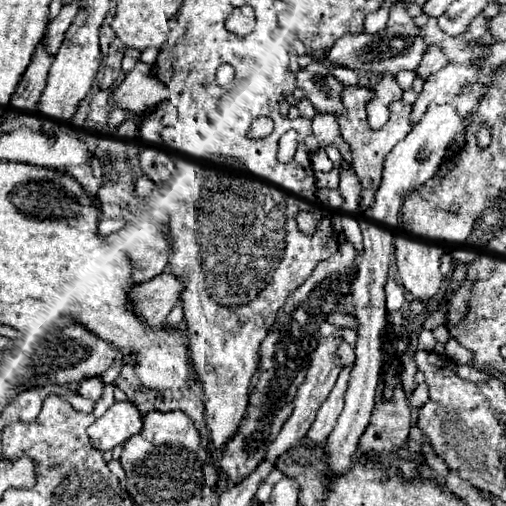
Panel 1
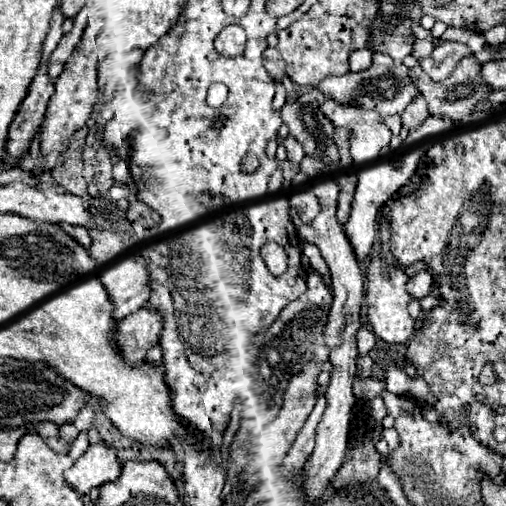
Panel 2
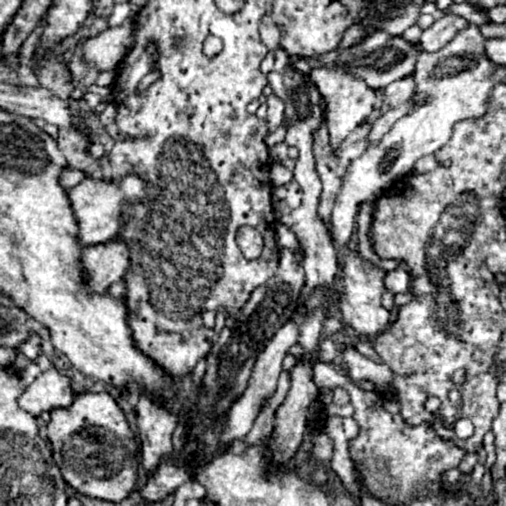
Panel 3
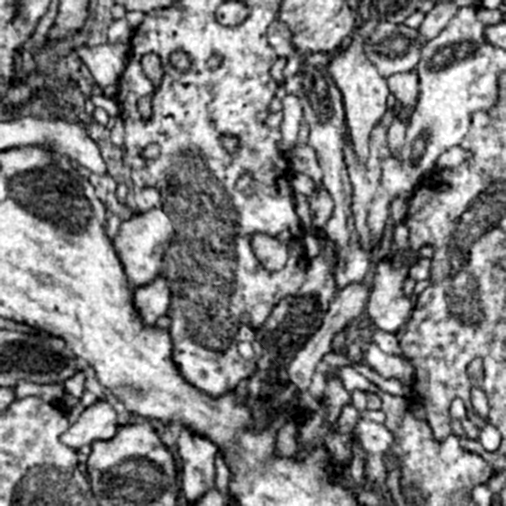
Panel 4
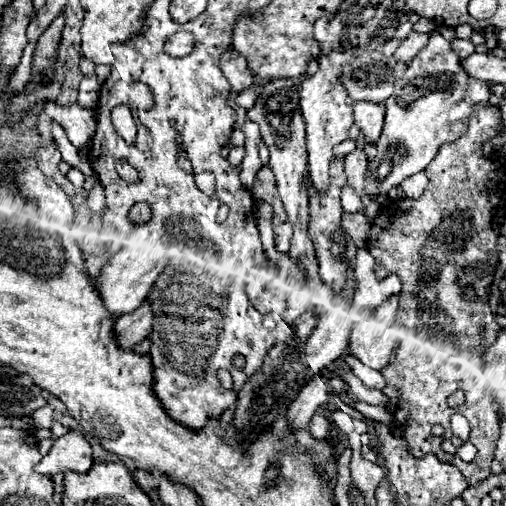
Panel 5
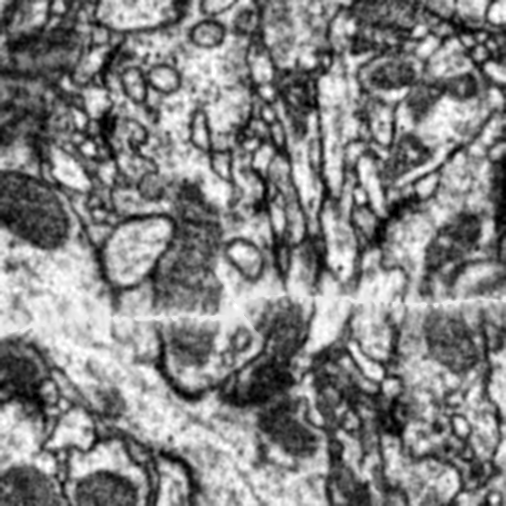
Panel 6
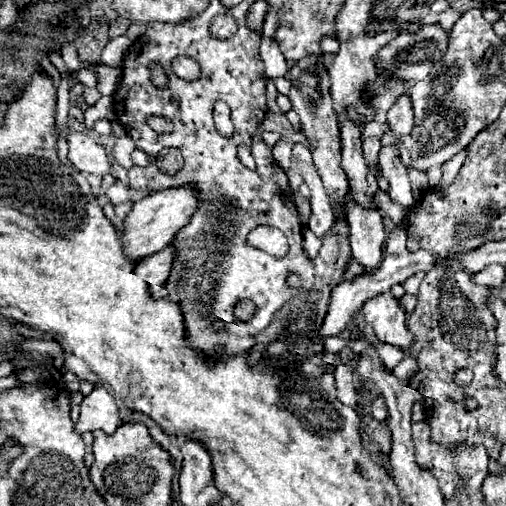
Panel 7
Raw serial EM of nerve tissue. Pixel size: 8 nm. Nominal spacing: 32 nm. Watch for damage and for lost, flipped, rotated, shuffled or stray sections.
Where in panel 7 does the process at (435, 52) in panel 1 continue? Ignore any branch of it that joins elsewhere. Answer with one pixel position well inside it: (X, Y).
(401, 119)

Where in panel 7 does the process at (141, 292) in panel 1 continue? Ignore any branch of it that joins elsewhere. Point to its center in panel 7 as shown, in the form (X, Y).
(152, 272)

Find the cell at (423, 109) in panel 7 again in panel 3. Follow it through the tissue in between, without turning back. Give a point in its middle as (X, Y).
(460, 82)

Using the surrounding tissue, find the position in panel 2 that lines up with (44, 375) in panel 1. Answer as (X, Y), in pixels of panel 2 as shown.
(19, 416)

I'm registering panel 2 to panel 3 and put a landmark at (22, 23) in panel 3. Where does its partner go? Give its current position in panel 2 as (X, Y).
(27, 114)

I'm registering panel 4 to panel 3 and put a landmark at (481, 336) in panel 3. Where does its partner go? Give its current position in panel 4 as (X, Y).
(495, 315)

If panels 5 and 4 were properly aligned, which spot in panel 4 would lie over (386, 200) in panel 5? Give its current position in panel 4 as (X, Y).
(427, 174)

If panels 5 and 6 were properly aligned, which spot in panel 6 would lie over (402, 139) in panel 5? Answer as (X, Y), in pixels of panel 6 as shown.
(415, 141)

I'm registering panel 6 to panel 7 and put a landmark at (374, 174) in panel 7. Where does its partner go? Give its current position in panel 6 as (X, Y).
(351, 186)

